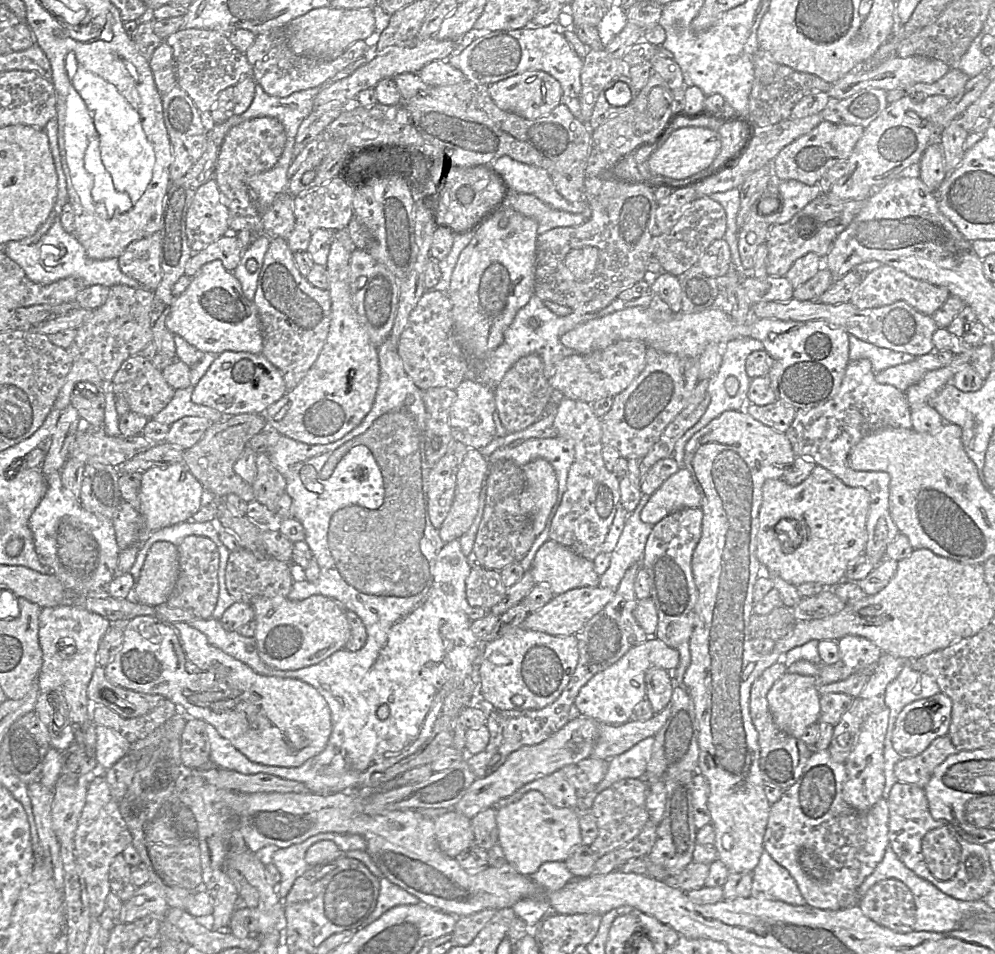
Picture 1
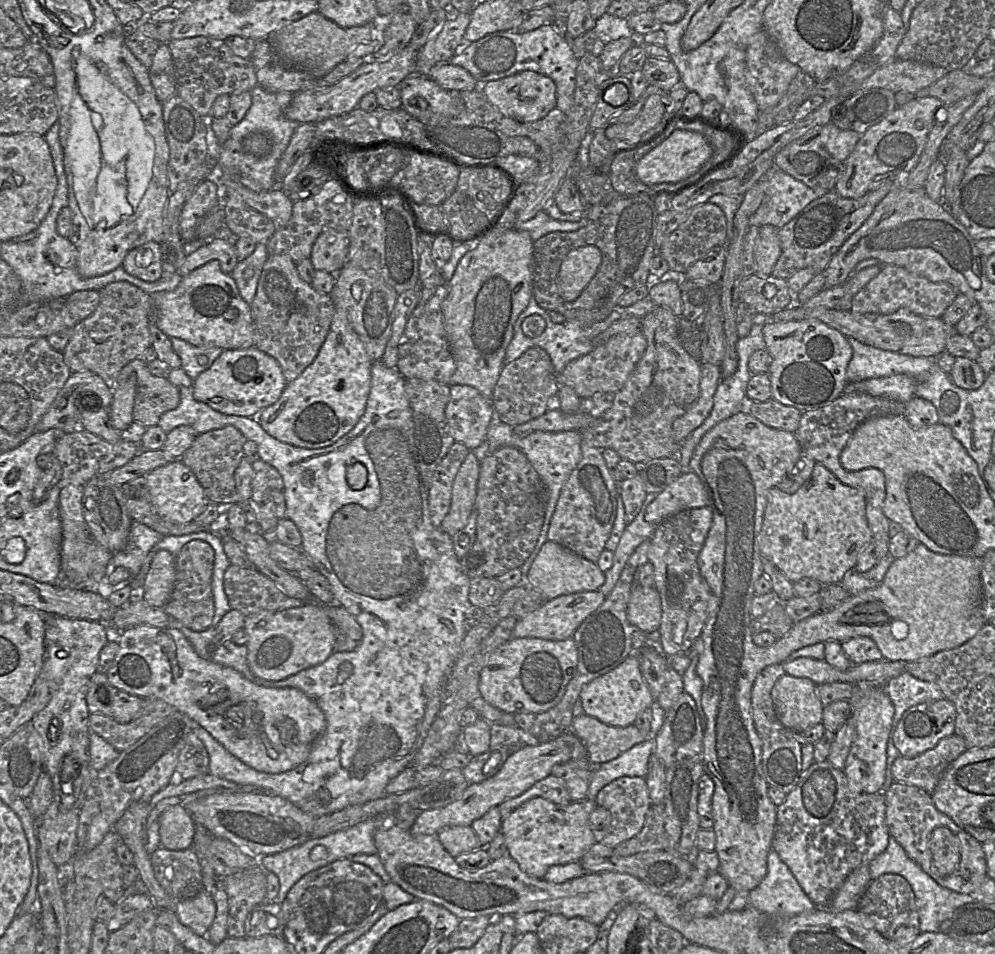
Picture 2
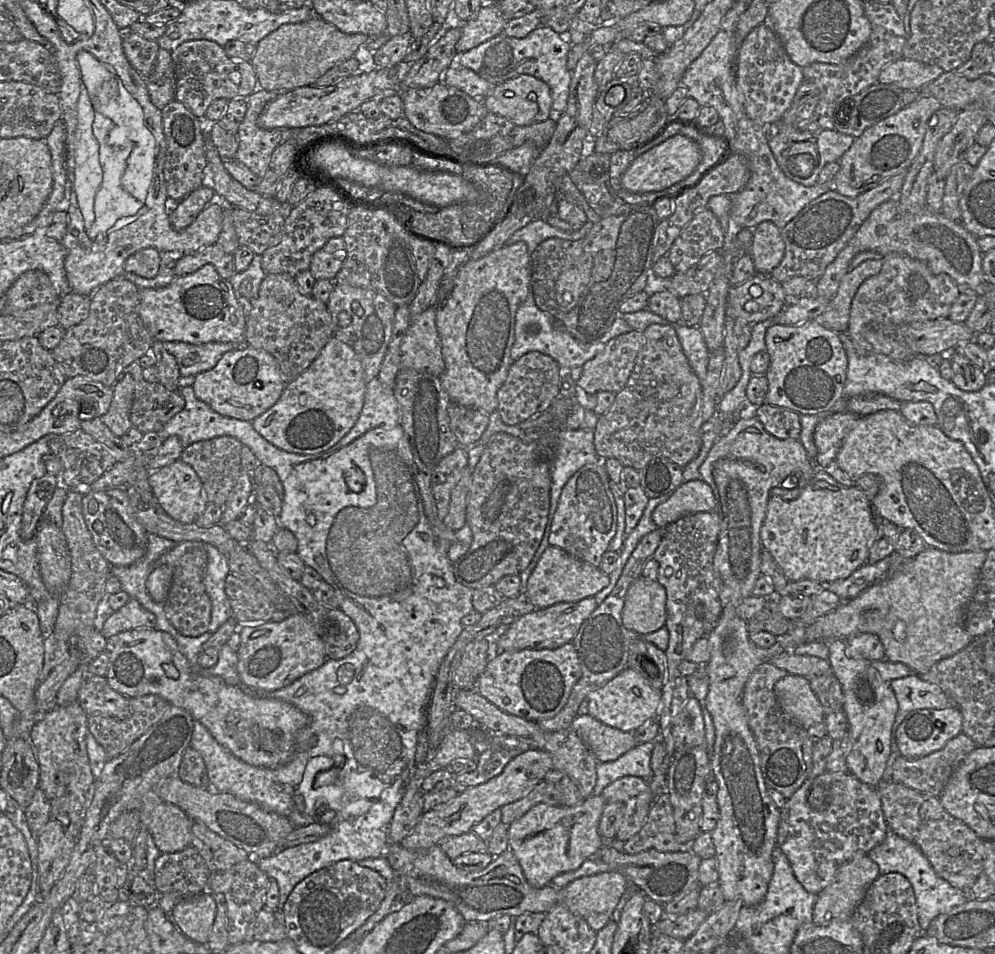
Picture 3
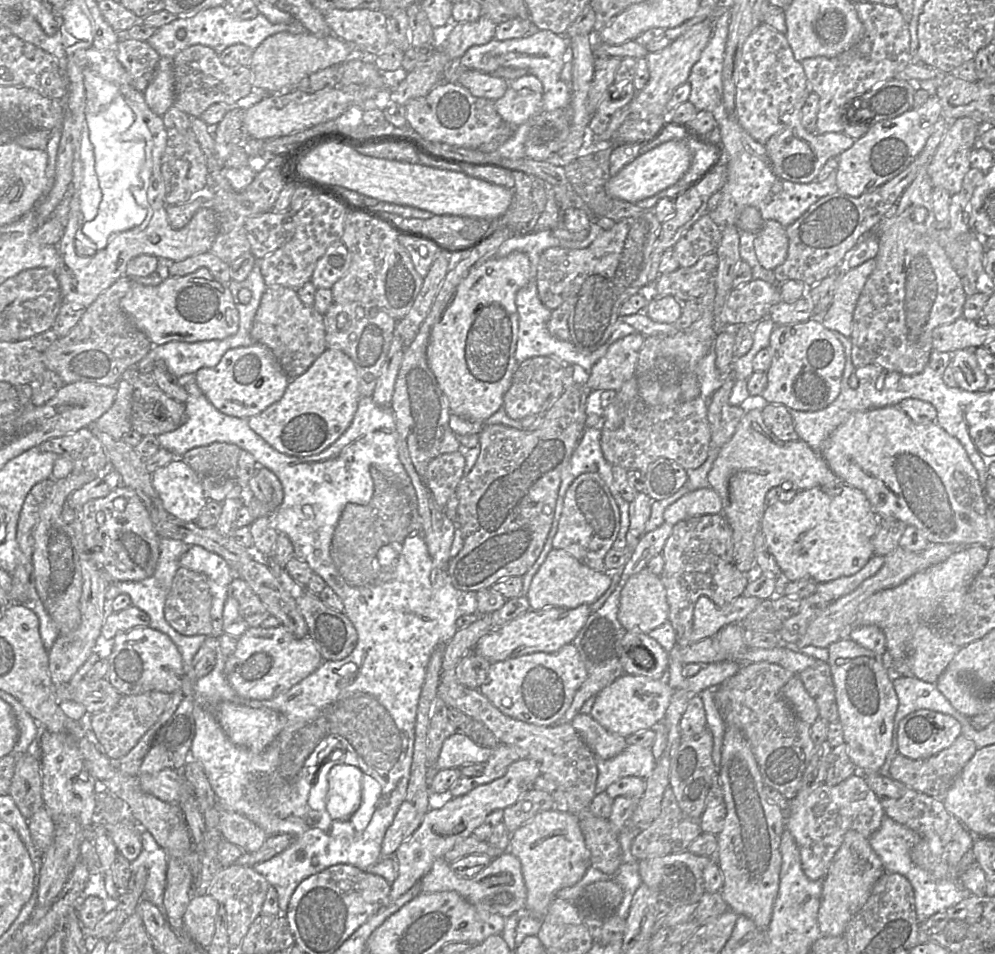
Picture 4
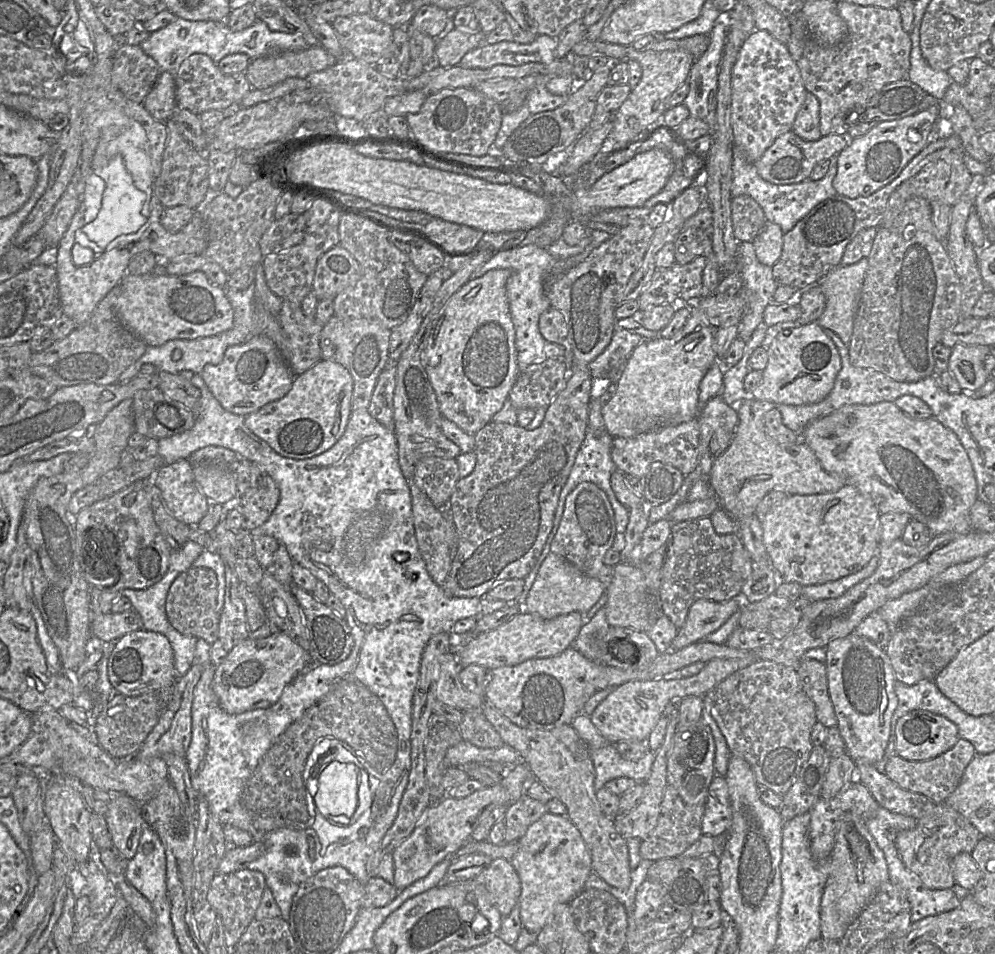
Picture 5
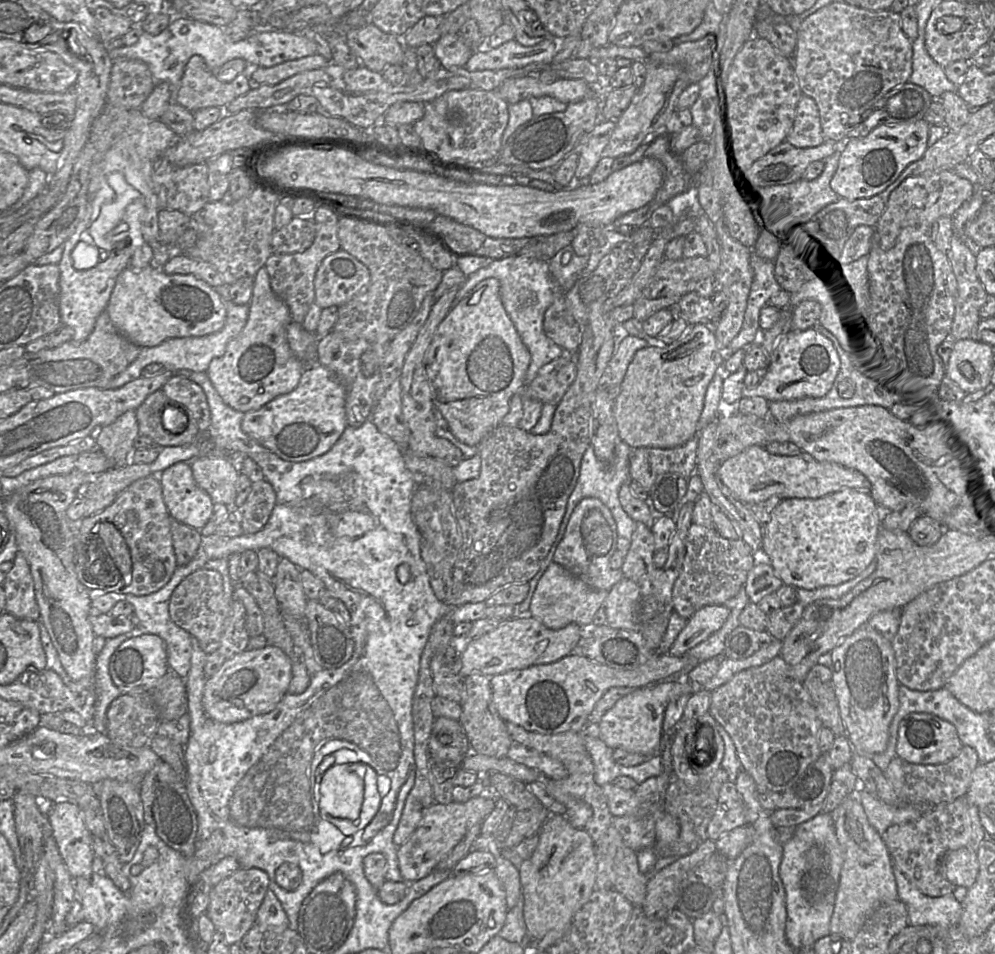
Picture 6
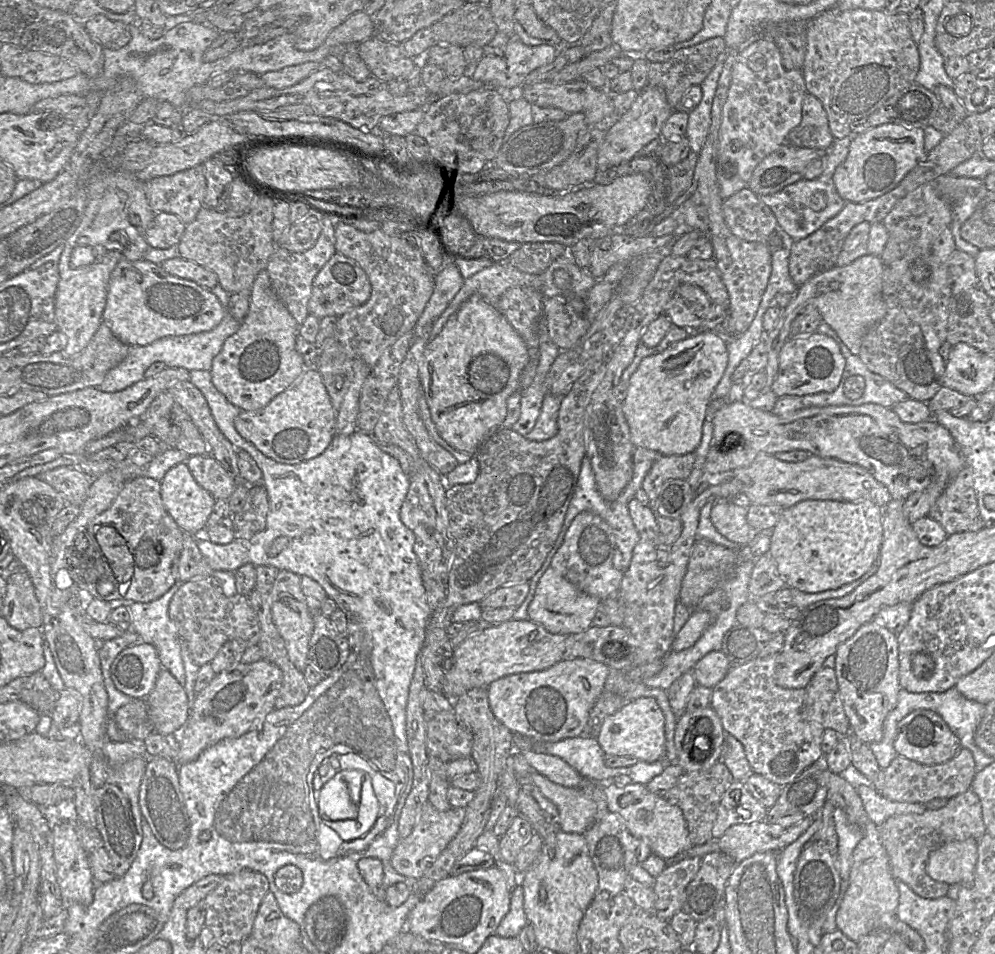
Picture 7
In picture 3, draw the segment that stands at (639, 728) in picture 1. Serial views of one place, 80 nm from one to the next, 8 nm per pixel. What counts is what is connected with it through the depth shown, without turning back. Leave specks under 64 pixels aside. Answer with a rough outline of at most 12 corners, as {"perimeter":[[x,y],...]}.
{"perimeter":[[588,714],[571,728],[598,762],[637,745],[631,732]]}

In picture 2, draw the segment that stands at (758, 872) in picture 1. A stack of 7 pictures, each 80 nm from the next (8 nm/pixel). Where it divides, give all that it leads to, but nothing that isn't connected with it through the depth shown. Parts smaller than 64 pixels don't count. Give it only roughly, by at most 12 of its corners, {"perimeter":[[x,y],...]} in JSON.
{"perimeter":[[773,849],[748,907],[774,920],[817,908]]}

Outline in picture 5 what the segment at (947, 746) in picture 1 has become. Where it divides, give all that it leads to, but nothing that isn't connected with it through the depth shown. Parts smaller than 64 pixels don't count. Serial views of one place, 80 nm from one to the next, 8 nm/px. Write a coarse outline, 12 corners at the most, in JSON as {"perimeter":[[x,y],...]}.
{"perimeter":[[960,738],[930,760],[895,755],[885,774],[901,788],[942,804],[975,755]]}

